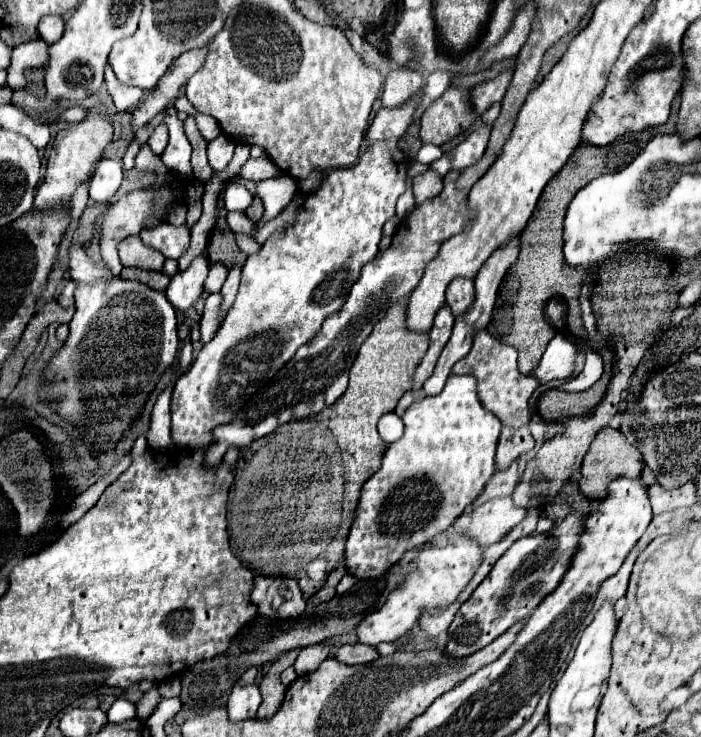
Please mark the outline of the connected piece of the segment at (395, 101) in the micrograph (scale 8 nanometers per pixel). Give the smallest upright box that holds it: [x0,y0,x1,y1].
[383,68,425,108]

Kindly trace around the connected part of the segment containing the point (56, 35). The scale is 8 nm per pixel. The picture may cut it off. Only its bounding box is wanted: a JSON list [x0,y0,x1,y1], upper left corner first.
[39,16,65,44]

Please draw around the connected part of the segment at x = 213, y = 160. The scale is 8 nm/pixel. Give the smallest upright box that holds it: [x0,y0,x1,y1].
[207,134,235,172]

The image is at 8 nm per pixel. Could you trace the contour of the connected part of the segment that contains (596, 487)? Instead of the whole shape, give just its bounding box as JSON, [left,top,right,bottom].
[579,428,645,500]

